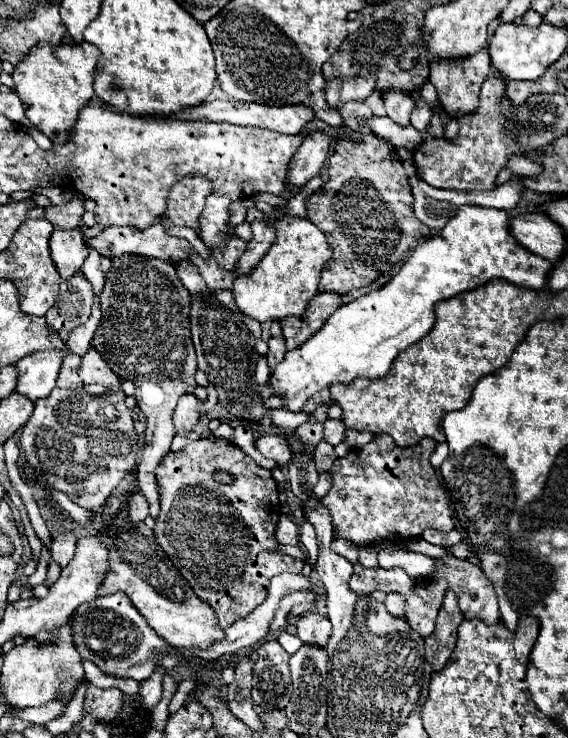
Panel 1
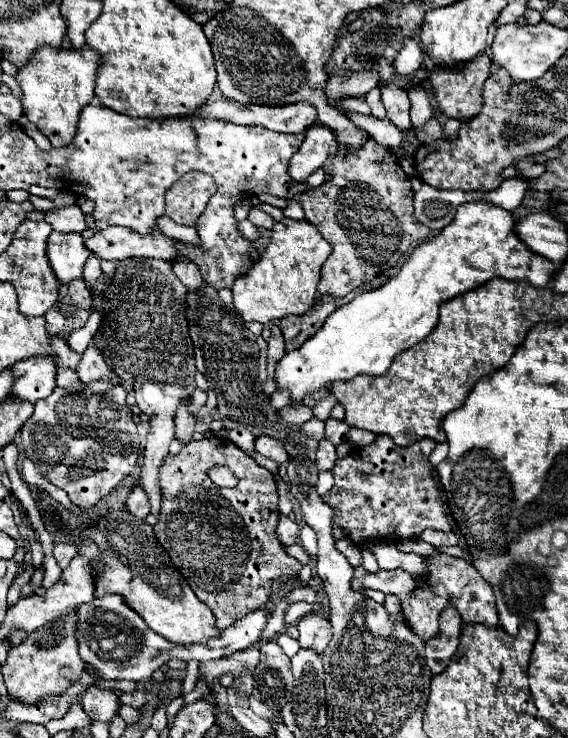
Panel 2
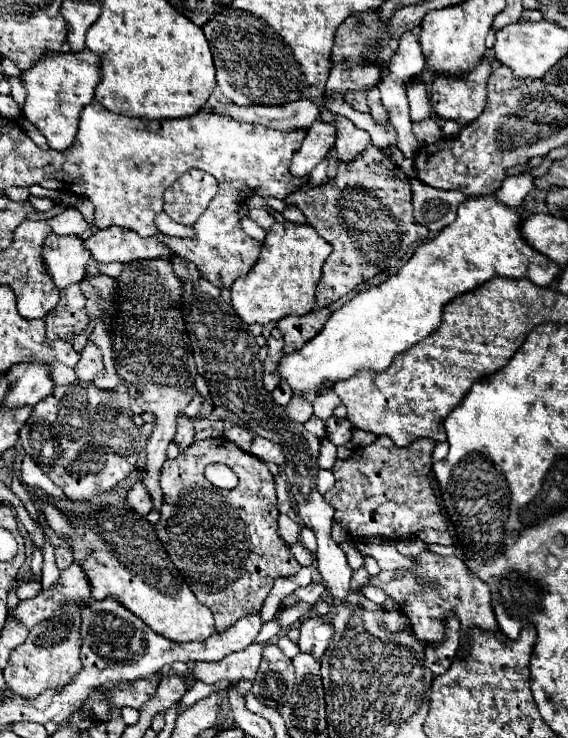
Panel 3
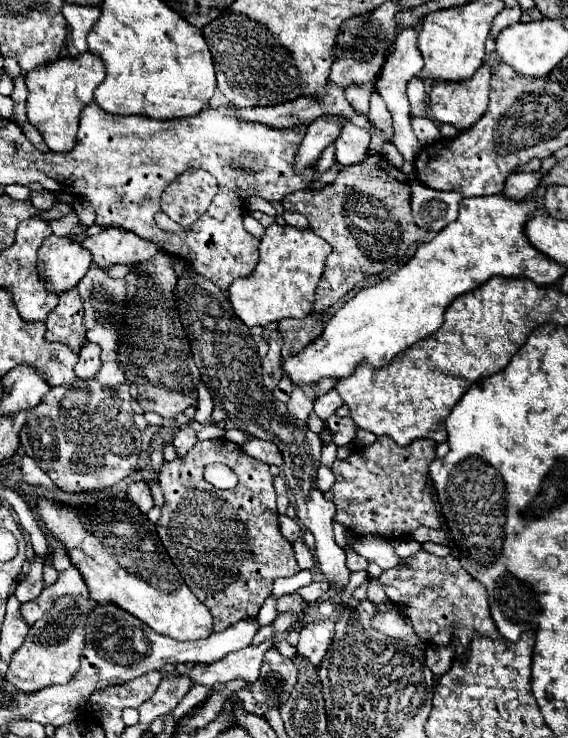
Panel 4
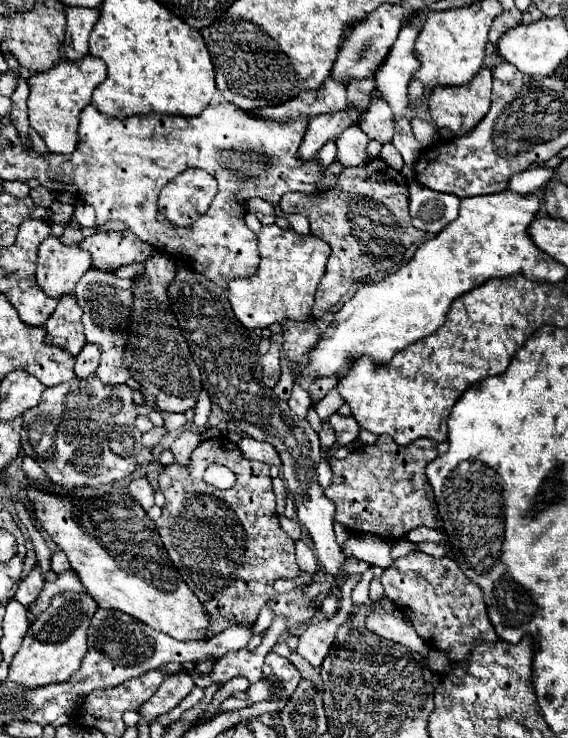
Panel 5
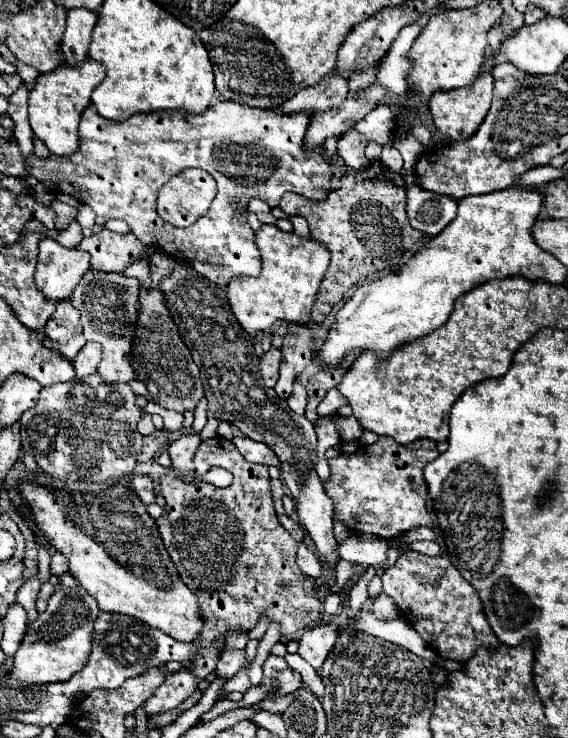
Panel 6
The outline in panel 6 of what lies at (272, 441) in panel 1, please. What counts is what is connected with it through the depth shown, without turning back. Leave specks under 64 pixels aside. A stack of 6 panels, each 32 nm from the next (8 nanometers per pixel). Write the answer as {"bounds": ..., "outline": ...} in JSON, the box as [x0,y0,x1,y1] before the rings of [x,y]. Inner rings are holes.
{"bounds":[232,436,280,466],"outline":[[[238,436],[232,442],[236,444],[240,454],[248,462],[260,462],[260,464],[268,464],[268,466],[278,466],[280,464],[280,460],[276,460],[276,454],[272,452],[272,448],[268,448],[268,444],[254,442],[254,440],[246,438],[246,436]]]}

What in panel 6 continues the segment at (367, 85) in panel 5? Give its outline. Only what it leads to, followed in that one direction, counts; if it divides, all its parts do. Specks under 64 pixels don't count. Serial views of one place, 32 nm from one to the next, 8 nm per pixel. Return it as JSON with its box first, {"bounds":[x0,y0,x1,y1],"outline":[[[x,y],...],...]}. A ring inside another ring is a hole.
{"bounds":[348,66,378,96],"outline":[[[378,66],[370,68],[364,74],[352,74],[352,78],[348,80],[348,86],[350,86],[350,92],[348,94],[352,96],[352,92],[360,92],[364,88],[370,88],[372,86],[372,80],[376,80],[376,72],[378,72]]]}

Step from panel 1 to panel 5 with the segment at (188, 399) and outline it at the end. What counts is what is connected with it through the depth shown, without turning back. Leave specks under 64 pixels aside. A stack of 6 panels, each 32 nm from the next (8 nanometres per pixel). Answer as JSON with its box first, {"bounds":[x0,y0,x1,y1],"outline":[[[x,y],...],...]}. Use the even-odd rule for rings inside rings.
{"bounds":[170,428,200,464],"outline":[[[184,428],[184,430],[180,432],[180,436],[174,440],[174,444],[170,446],[172,452],[174,452],[176,462],[188,464],[188,456],[190,456],[190,452],[198,446],[198,442],[200,442],[200,436],[198,436],[194,430]]]}

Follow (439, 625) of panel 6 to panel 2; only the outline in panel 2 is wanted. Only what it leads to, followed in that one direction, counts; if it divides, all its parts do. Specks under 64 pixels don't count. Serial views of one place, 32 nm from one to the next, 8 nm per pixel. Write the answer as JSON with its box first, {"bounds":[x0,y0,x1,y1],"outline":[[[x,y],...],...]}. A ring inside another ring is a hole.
{"bounds":[352,554,498,640],"outline":[[[436,554],[428,558],[428,574],[422,578],[412,578],[408,572],[396,570],[378,570],[366,572],[362,578],[352,578],[352,590],[366,592],[366,590],[382,590],[384,594],[396,594],[402,600],[404,616],[410,628],[422,638],[428,640],[438,632],[438,614],[444,610],[446,602],[452,600],[458,612],[462,614],[464,622],[482,622],[484,626],[498,624],[496,600],[492,586],[472,568],[470,562],[446,554]]]}

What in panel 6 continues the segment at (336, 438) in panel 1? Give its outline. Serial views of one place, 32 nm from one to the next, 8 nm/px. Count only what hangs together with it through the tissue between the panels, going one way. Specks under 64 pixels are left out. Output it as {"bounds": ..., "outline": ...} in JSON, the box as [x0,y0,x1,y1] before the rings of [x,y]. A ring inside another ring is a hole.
{"bounds":[332,416,362,442],"outline":[[[334,416],[332,422],[336,424],[336,428],[340,430],[340,442],[350,442],[350,440],[358,440],[362,434],[362,426],[358,424],[358,420],[354,416],[344,418],[344,416]]]}

